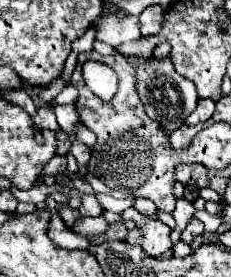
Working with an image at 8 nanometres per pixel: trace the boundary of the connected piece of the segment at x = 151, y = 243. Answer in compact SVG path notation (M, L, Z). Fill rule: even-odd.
M126 208L122 214L122 220L134 220L138 228L142 228L142 248L148 256L162 256L164 252L172 250L170 240L170 228L164 226L160 220L150 220L144 214L140 214L136 208Z

